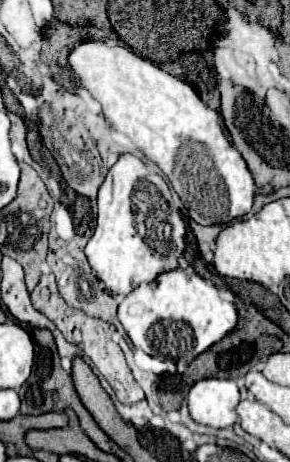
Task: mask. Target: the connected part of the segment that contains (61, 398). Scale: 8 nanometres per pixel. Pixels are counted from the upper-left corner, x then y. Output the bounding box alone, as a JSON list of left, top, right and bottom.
[18,331,76,415]

